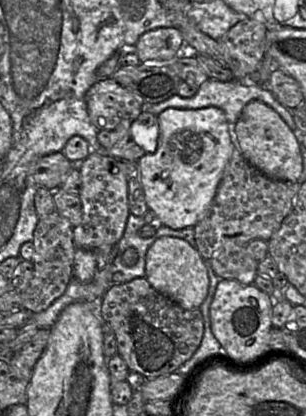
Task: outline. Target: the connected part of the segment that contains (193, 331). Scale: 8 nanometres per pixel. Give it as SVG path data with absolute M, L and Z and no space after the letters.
M145 277L135 278L126 283L111 286L99 301L99 309L101 312L102 321L111 327L116 336L117 354L124 359L130 371L140 373L147 380L175 372L182 364L184 364L187 360L189 360L192 357L192 355L199 347L203 337L204 321L200 309L181 308L179 305L170 300L168 297L156 291Z

